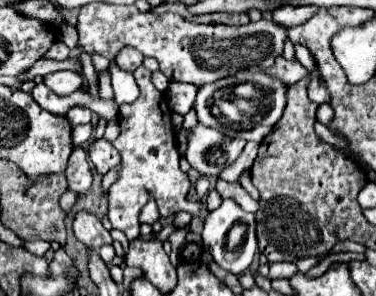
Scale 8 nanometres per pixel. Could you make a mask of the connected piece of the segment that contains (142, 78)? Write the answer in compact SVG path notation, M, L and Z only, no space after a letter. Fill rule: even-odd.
M143 65L133 71L133 77L141 89L137 101L119 107L121 135L113 141L113 147L121 155L121 175L109 189L109 221L114 229L121 229L127 239L139 235L139 213L145 207L149 195L155 197L161 217L179 213L187 203L191 189L187 173L179 167L179 153L175 147L175 131L171 125L171 109L165 95L157 91L151 81L151 71Z

